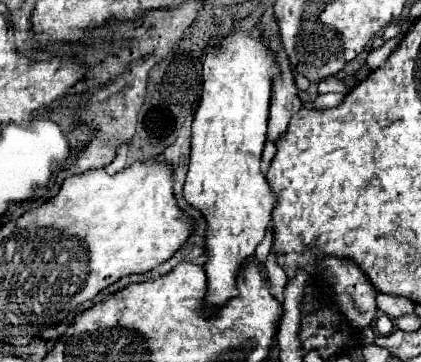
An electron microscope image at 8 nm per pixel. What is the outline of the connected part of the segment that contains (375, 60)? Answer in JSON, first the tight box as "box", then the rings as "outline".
{"box":[366,34,402,70],"outline":[[[402,34],[396,36],[396,38],[392,38],[392,40],[388,40],[382,48],[374,48],[374,50],[368,54],[368,58],[366,58],[366,66],[368,66],[370,70],[380,68],[380,66],[388,60],[388,56],[392,54],[392,50],[398,46],[398,40],[400,40],[400,38],[402,38]]]}

